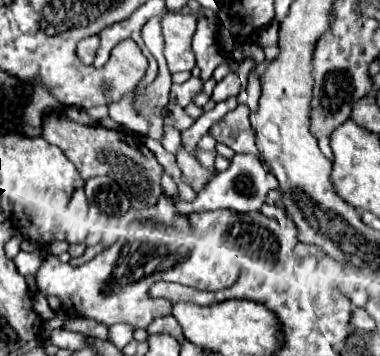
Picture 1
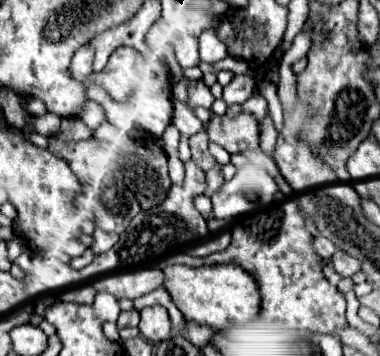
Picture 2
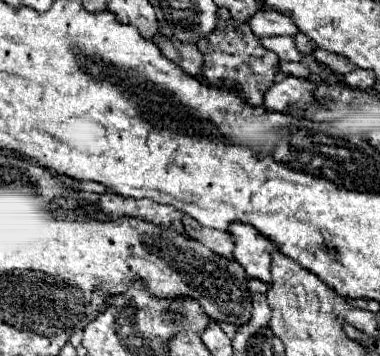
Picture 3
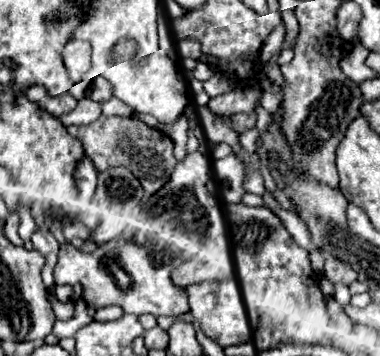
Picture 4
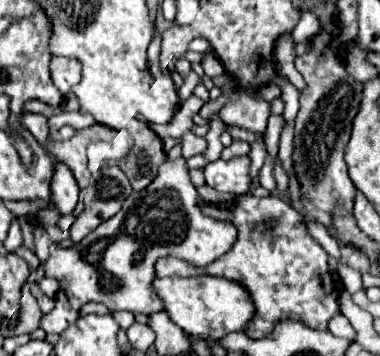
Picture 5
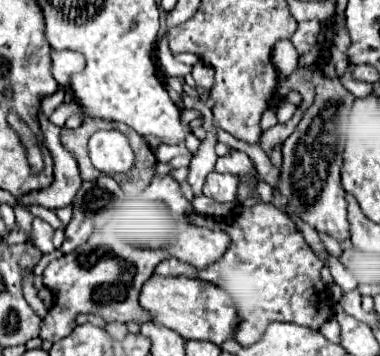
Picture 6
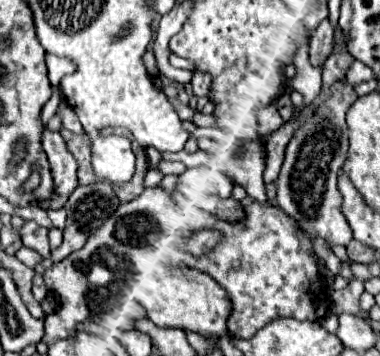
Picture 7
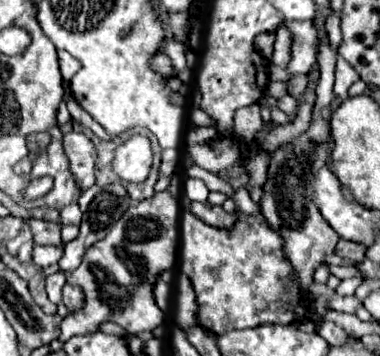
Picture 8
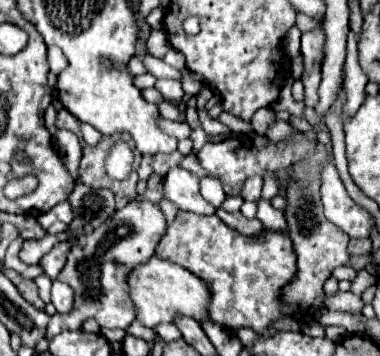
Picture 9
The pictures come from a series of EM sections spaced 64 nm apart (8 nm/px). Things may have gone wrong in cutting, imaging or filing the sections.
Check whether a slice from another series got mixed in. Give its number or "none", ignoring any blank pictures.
3

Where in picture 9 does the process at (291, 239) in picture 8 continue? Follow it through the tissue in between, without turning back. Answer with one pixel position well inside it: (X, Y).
(320, 247)

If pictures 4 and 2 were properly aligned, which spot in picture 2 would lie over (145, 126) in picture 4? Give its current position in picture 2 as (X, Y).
(137, 136)

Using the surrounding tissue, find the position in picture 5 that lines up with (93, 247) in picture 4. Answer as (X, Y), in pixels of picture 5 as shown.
(77, 241)

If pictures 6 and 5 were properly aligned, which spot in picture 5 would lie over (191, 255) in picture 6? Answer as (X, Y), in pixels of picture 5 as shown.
(196, 246)

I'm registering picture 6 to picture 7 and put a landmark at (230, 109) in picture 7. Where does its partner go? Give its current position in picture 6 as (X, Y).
(230, 104)

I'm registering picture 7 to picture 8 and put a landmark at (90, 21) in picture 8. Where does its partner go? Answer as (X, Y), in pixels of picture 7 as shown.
(79, 24)

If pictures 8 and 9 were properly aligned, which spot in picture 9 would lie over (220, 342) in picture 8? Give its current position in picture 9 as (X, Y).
(241, 345)

